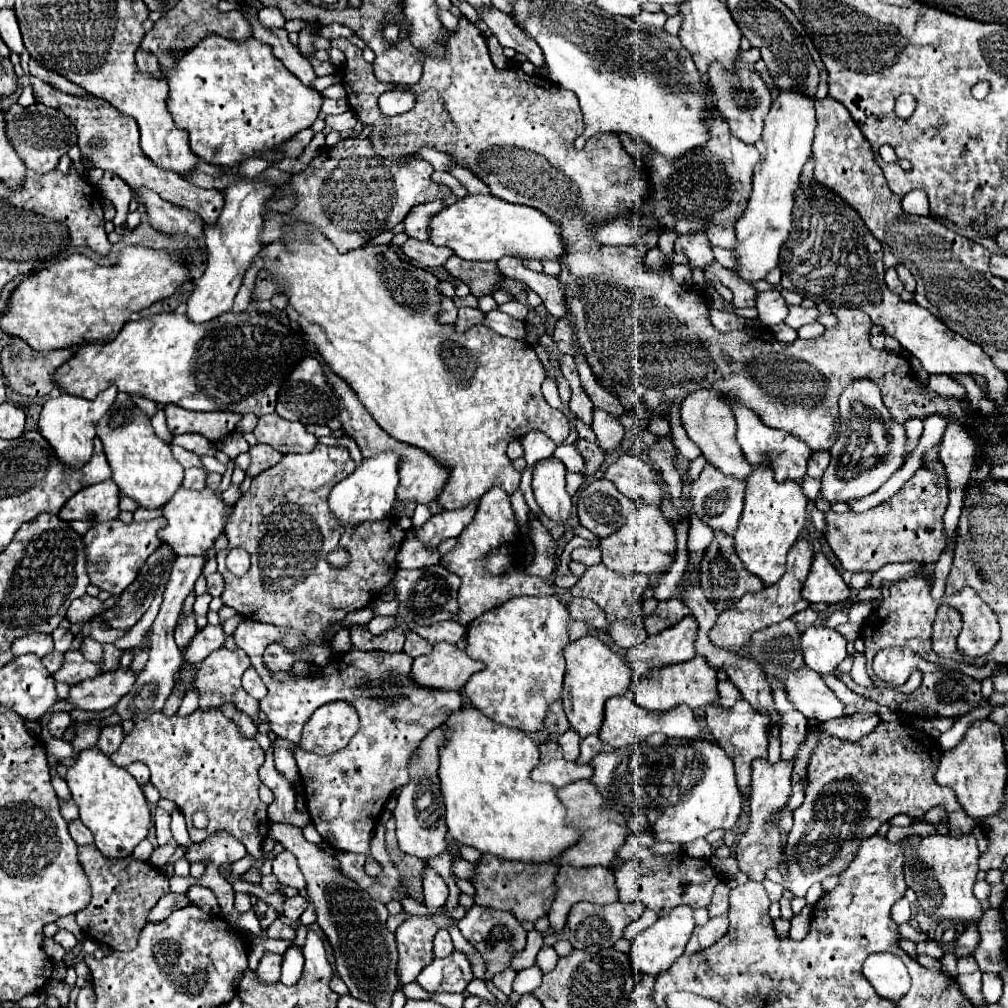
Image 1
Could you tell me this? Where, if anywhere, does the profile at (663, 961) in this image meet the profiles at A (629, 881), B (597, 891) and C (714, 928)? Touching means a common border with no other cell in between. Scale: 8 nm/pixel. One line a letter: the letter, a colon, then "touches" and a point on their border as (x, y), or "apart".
A: touches (675, 906)
B: apart
C: touches (689, 938)

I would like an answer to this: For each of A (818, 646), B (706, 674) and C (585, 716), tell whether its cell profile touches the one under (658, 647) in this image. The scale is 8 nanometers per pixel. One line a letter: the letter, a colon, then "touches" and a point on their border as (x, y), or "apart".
A: apart
B: touches (665, 665)
C: touches (630, 667)

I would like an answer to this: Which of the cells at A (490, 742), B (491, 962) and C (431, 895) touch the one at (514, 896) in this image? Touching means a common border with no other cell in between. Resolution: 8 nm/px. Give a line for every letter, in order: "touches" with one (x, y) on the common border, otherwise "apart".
A: touches (518, 861)
B: touches (505, 911)
C: apart

